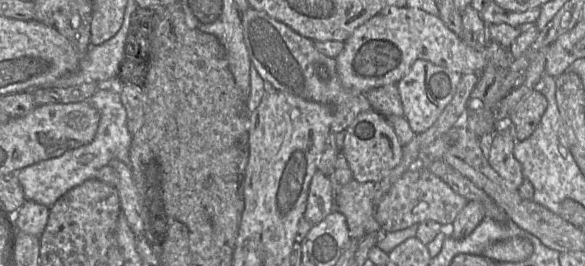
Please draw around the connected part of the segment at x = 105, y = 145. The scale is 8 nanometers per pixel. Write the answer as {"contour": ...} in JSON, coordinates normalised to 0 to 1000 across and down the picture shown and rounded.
{"contour":[[[197,308],[171,323],[152,372],[152,387],[171,425],[161,523],[152,541],[113,568],[97,594],[68,605],[32,639],[29,665],[44,752],[55,752],[84,782],[120,711],[161,673],[166,643],[186,620],[191,602],[222,617],[221,575],[227,508],[217,481],[217,429],[205,372],[203,327],[198,327]]]}

